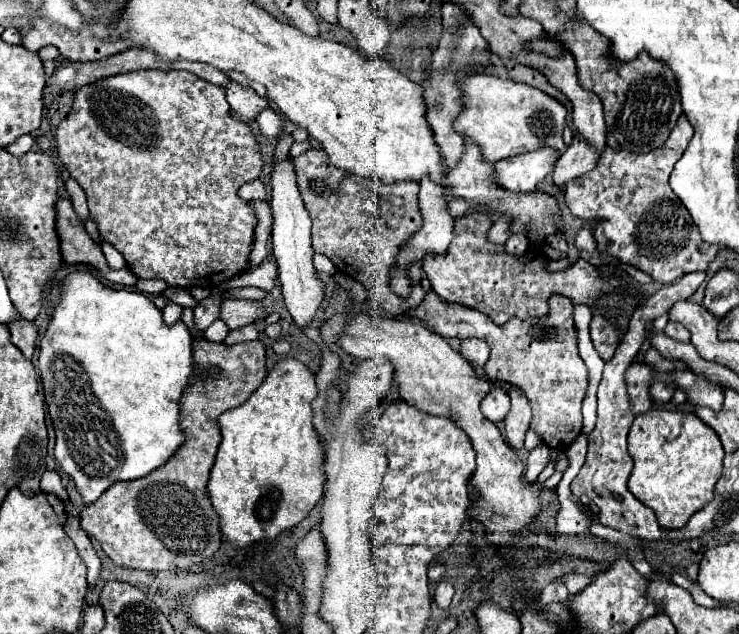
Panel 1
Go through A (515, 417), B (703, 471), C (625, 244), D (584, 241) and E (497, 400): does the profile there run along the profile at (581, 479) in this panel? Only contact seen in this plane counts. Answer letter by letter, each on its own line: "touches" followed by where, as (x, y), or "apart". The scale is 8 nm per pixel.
A: apart
B: touches (630, 476)
C: touches (683, 275)
D: apart
E: apart

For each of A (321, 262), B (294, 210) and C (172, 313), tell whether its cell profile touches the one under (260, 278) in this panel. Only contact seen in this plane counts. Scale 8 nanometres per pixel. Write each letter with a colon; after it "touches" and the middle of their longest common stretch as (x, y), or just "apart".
A: apart
B: touches (276, 267)
C: apart

